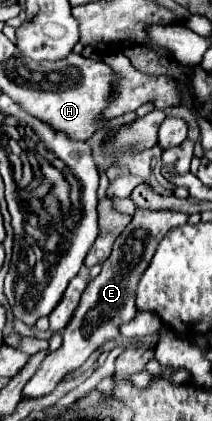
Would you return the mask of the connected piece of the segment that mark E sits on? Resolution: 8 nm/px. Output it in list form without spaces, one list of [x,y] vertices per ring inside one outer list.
[[[136,210],[132,222],[124,228],[124,232],[118,236],[114,242],[110,258],[102,264],[102,272],[88,284],[84,290],[78,308],[74,310],[72,320],[68,326],[62,330],[64,342],[58,350],[54,350],[38,368],[38,372],[30,378],[30,382],[24,386],[24,396],[42,396],[54,390],[54,386],[68,374],[70,370],[76,370],[82,366],[88,356],[98,350],[104,342],[116,340],[120,336],[120,326],[130,322],[138,308],[136,308],[136,290],[142,274],[150,266],[150,260],[156,252],[158,242],[162,236],[176,226],[186,224],[188,216],[182,212],[172,212],[172,210],[162,210],[162,212],[150,212],[150,210]]]

